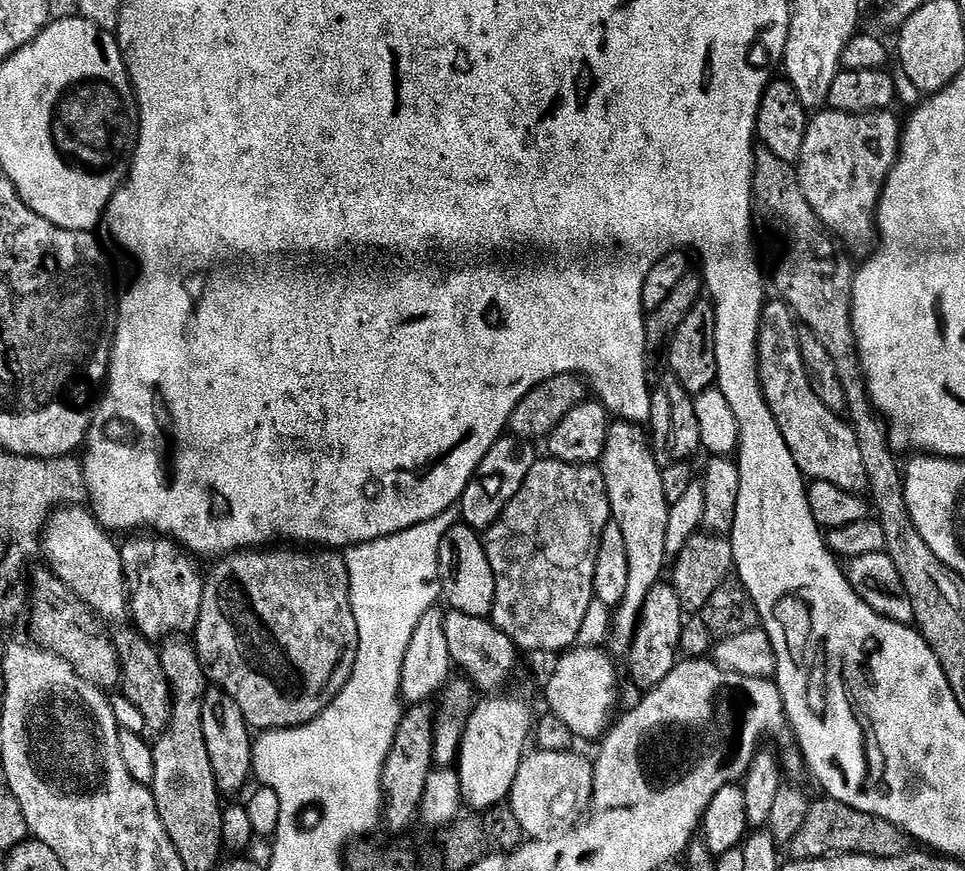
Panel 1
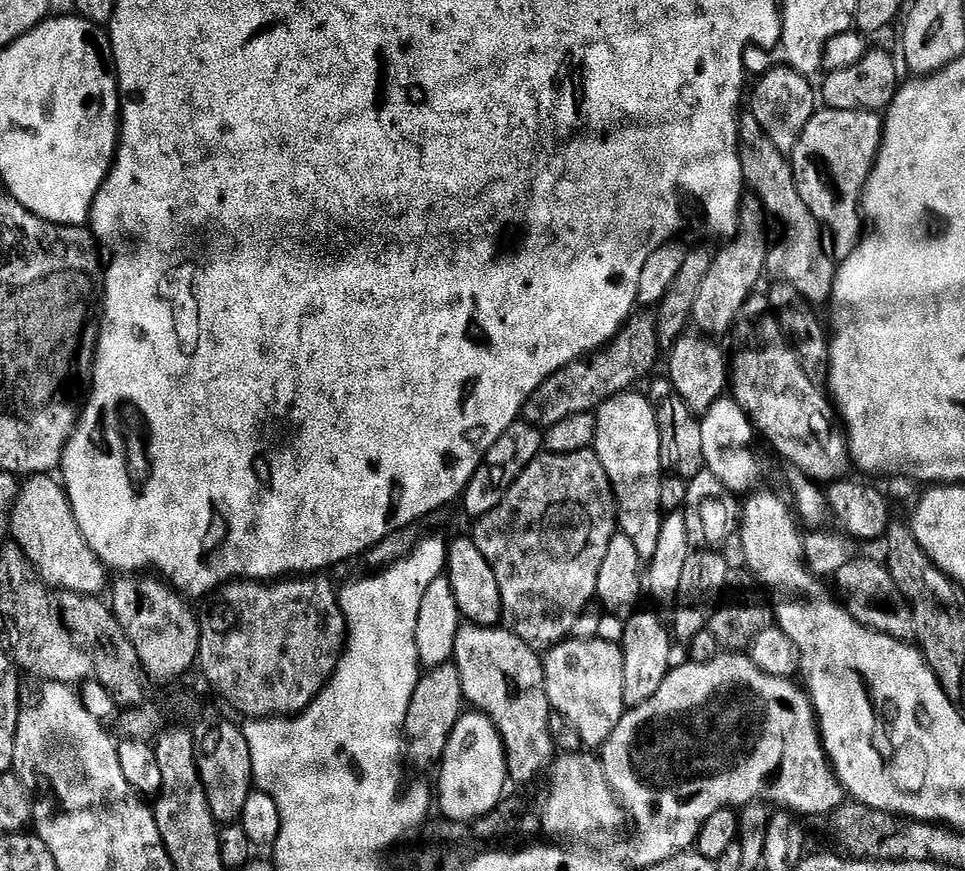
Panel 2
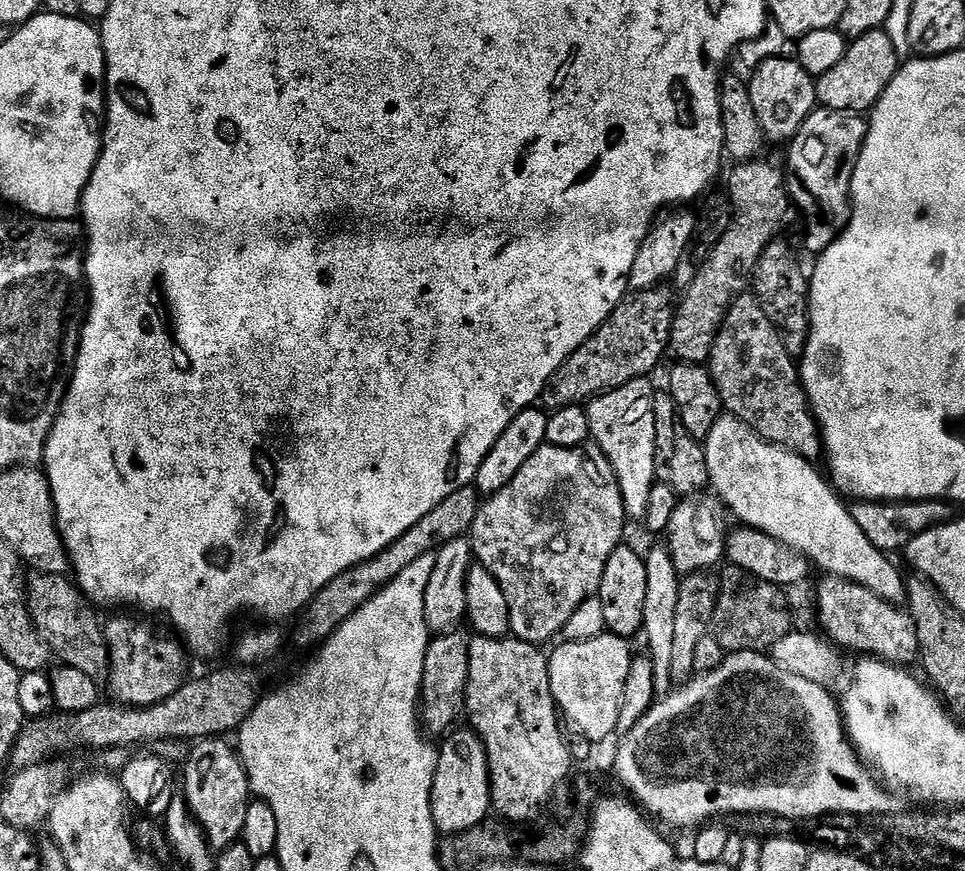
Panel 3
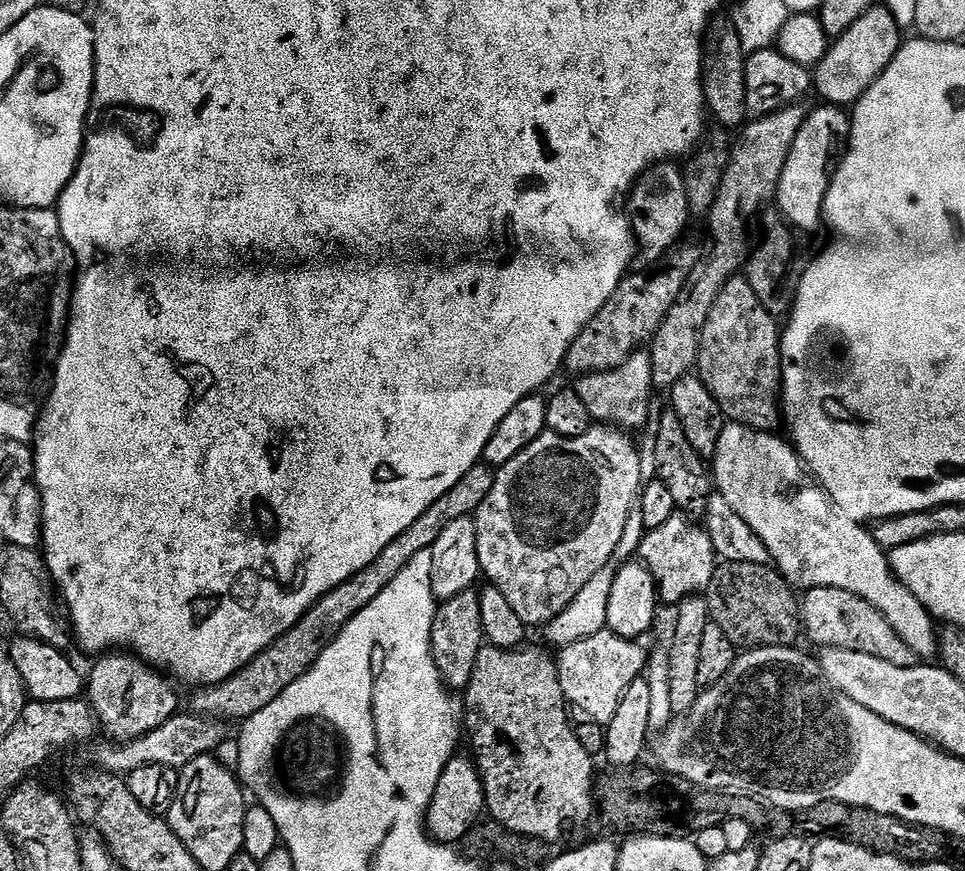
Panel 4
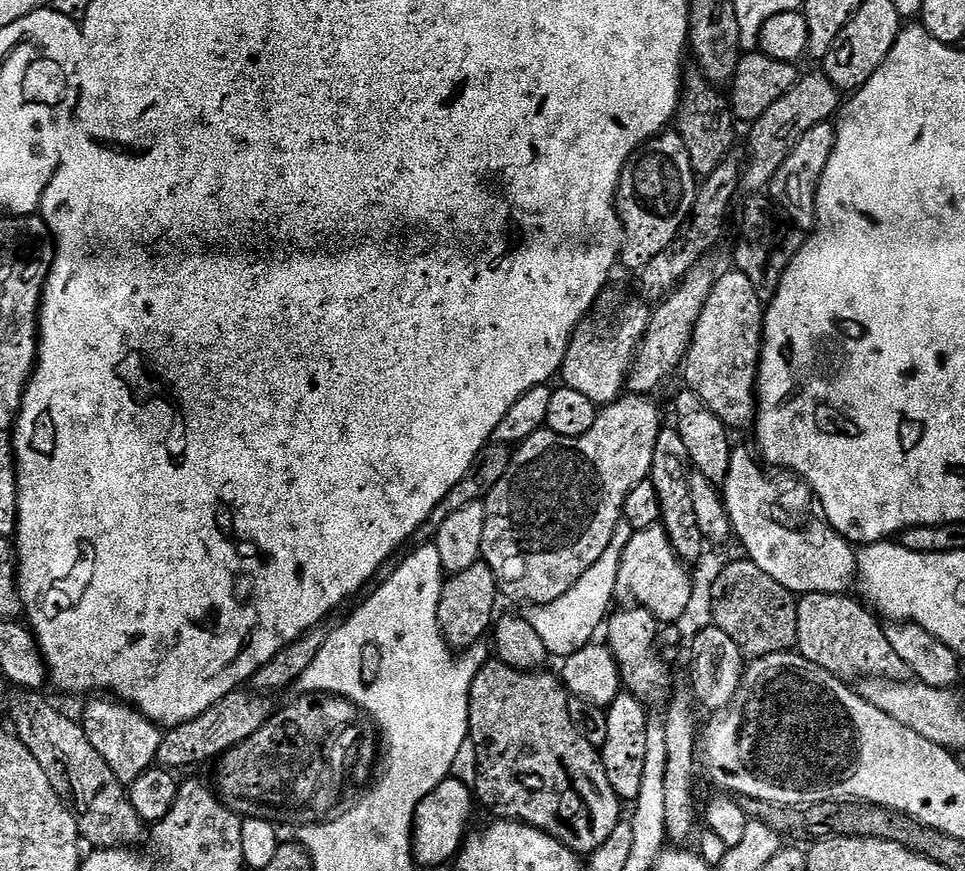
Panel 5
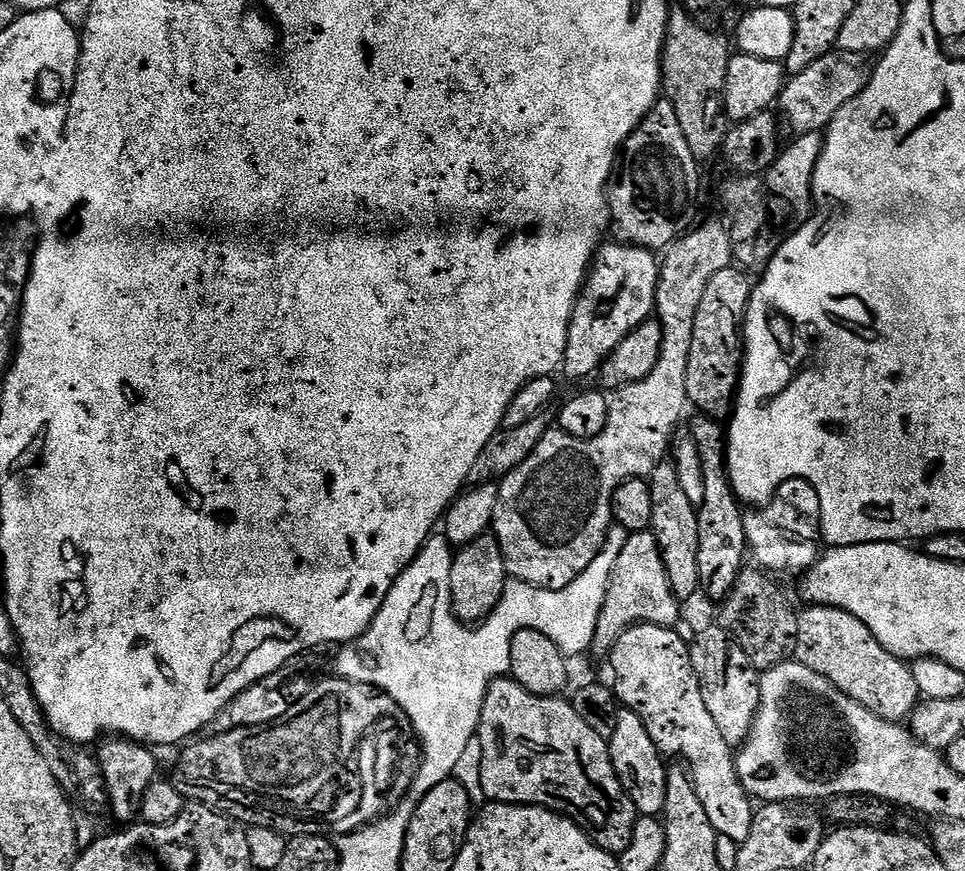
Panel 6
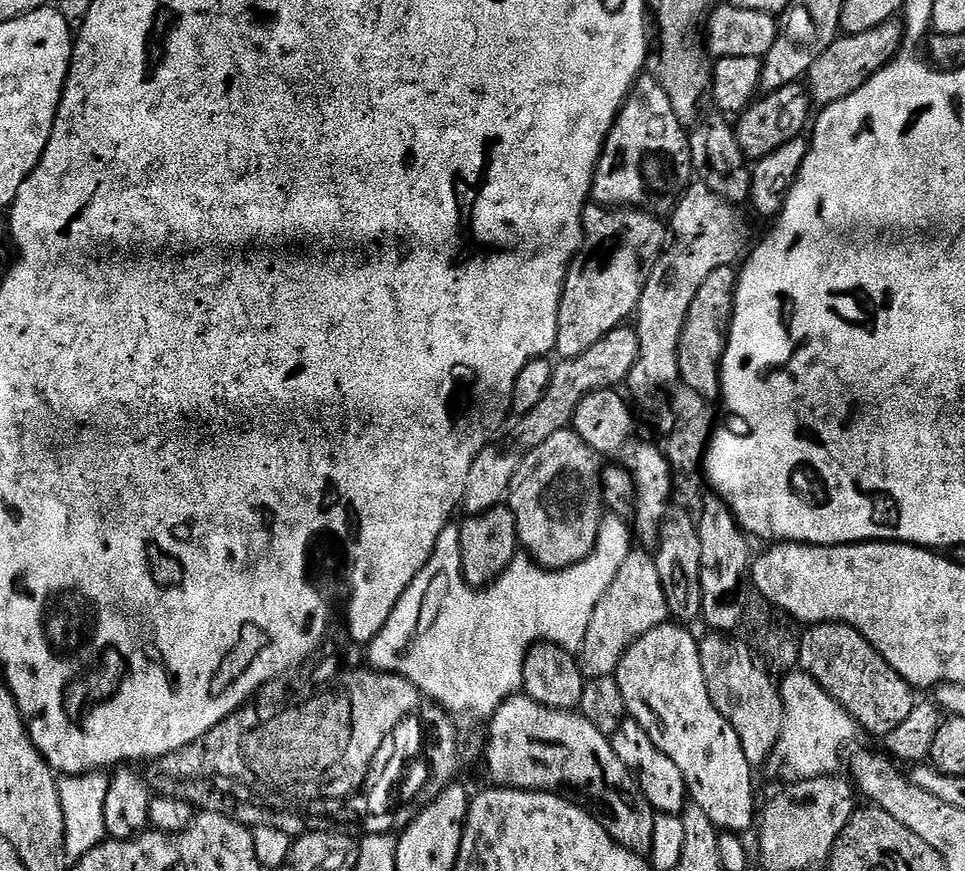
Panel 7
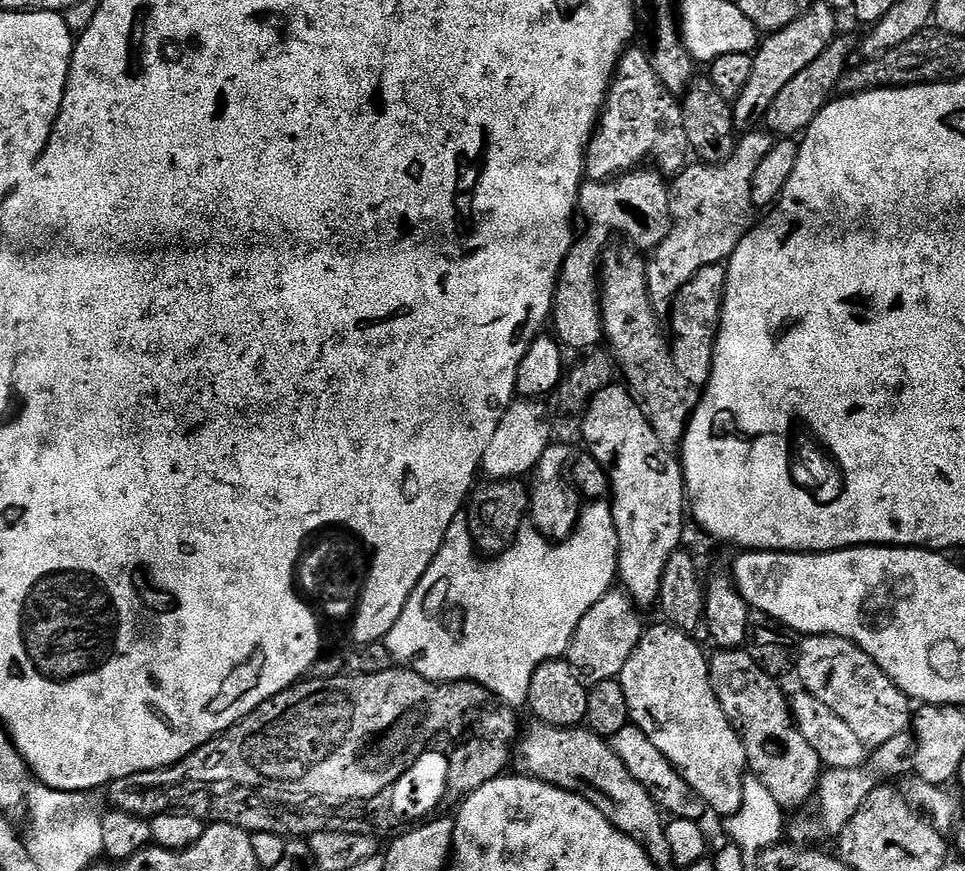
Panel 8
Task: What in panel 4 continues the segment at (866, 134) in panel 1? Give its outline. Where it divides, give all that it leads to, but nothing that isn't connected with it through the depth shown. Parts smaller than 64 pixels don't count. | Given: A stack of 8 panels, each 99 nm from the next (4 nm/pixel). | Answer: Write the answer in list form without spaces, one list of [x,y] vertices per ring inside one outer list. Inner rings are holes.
[[[819,106],[804,117],[802,130],[794,138],[790,158],[782,170],[774,201],[778,211],[786,217],[797,233],[816,232],[822,228],[824,203],[832,176],[844,153],[848,151],[848,140],[852,137],[852,121],[849,113],[840,106]]]

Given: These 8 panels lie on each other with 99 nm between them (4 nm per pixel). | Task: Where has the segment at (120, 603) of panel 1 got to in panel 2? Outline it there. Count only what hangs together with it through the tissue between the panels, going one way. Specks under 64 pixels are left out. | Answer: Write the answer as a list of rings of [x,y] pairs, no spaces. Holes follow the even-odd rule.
[[[41,474],[29,476],[20,485],[20,492],[12,507],[12,519],[10,521],[10,536],[14,543],[30,558],[34,570],[44,579],[45,584],[52,590],[63,590],[66,592],[77,592],[83,596],[100,596],[109,587],[109,569],[90,550],[86,538],[82,538],[82,530],[78,526],[78,518],[74,518],[74,510],[70,506],[68,491],[63,483],[55,475]]]

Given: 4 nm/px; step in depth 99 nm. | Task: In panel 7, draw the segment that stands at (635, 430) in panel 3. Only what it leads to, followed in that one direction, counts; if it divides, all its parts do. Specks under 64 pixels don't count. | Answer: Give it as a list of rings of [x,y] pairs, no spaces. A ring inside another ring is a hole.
[[[595,202],[584,210],[584,245],[572,260],[558,306],[555,355],[573,360],[598,338],[633,319],[642,290],[670,240],[665,221],[642,210],[613,210]]]

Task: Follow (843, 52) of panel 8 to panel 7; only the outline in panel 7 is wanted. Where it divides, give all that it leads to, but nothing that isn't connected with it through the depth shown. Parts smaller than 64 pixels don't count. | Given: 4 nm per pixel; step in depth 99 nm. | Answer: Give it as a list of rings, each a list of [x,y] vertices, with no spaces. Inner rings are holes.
[[[800,82],[761,95],[749,108],[739,113],[737,120],[740,121],[735,121],[738,146],[742,146],[749,161],[755,162],[766,158],[766,154],[774,154],[778,146],[786,146],[786,142],[805,135],[810,117],[813,115],[812,111],[814,112],[812,98],[808,94],[807,87]]]

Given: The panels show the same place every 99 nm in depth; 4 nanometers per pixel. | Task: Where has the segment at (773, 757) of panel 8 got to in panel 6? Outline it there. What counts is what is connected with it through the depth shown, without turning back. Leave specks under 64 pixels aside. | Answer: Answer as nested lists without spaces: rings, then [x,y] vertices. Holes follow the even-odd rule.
[[[719,626],[698,633],[690,644],[692,665],[706,701],[706,710],[718,722],[722,738],[733,746],[744,743],[756,721],[756,711],[760,705],[760,676],[758,669],[750,662],[748,655],[738,646],[726,629]]]

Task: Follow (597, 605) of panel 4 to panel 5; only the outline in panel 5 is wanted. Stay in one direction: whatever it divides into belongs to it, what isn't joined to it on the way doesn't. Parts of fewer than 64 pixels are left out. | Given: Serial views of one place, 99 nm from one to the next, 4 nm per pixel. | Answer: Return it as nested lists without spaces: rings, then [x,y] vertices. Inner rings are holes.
[[[621,522],[614,530],[614,538],[610,538],[610,546],[606,546],[606,554],[602,554],[602,558],[598,558],[598,562],[594,562],[594,566],[590,566],[590,570],[586,570],[586,574],[582,574],[582,578],[578,578],[578,582],[574,582],[574,586],[570,586],[566,594],[562,594],[562,598],[527,609],[526,619],[530,626],[534,626],[534,630],[538,630],[538,634],[542,634],[544,640],[572,640],[570,648],[572,652],[576,652],[597,639],[596,631],[599,628],[601,631],[613,607],[611,604],[616,600],[618,566],[622,562],[622,550],[626,550],[626,542],[630,542],[632,534],[632,527]]]

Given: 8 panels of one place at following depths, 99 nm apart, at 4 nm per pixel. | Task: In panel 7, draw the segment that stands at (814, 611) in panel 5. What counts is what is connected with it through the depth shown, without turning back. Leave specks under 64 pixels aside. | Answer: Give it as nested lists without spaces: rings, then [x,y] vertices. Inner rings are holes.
[[[814,624],[800,637],[799,667],[813,676],[822,690],[830,694],[856,719],[857,725],[868,732],[883,734],[894,730],[914,710],[917,697],[911,684],[905,682],[854,630],[845,624]]]

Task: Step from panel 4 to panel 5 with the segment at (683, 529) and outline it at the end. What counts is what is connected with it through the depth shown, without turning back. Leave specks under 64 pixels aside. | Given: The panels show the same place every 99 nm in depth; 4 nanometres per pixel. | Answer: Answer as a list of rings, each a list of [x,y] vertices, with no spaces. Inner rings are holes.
[[[655,524],[646,530],[633,532],[630,542],[626,542],[626,550],[622,550],[622,562],[618,566],[617,601],[622,602],[633,596],[636,599],[633,601],[650,614],[654,614],[657,621],[664,623],[665,620],[672,626],[689,605],[691,586],[691,571],[684,561],[677,558],[663,524]]]

